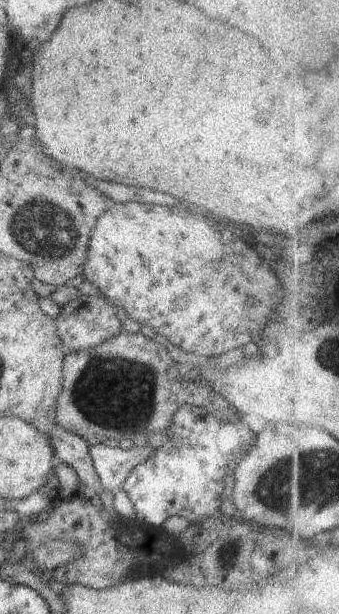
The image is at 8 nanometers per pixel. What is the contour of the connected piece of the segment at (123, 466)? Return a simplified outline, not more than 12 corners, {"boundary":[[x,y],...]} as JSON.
{"boundary":[[89,445],[102,488],[114,493],[156,450]]}

